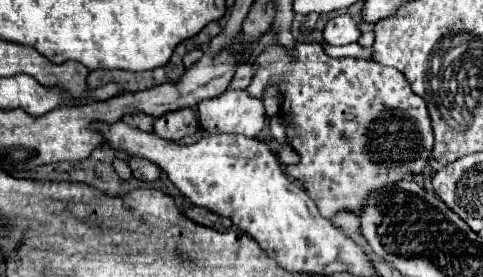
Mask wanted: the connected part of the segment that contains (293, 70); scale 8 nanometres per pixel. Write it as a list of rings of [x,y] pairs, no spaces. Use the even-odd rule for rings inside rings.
[[[297,39],[293,51],[283,45],[269,45],[255,59],[253,71],[255,75],[245,91],[262,100],[265,89],[275,85],[283,93],[281,111],[293,113],[287,125],[287,143],[301,159],[297,165],[287,165],[285,171],[289,177],[303,183],[303,189],[327,219],[339,211],[359,213],[367,205],[371,193],[379,193],[401,179],[419,175],[425,163],[433,159],[433,127],[427,105],[411,91],[409,81],[397,69],[355,57],[335,59],[325,53],[321,43]]]

